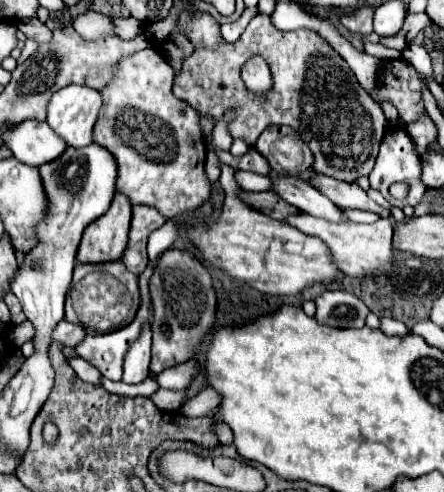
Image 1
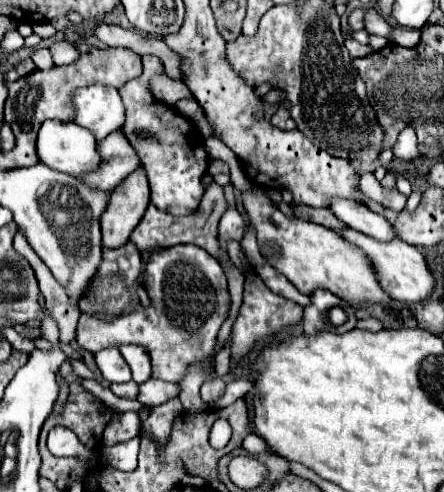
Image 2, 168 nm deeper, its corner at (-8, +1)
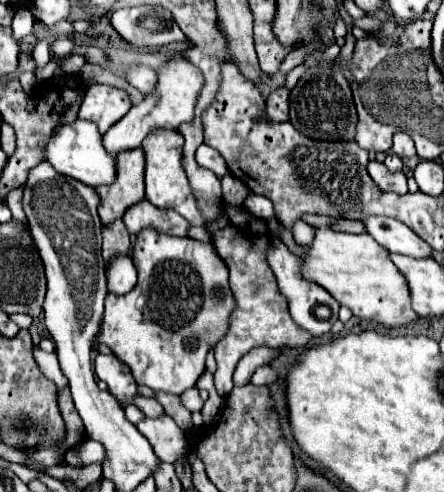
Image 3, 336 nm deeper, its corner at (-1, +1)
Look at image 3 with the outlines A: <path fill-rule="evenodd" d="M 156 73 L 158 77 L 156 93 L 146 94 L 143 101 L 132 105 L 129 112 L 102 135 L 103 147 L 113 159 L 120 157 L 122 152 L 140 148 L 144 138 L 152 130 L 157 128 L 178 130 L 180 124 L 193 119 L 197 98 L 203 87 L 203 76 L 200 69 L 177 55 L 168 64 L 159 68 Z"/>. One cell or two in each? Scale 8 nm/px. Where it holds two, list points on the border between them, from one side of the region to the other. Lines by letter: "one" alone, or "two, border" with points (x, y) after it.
A: one

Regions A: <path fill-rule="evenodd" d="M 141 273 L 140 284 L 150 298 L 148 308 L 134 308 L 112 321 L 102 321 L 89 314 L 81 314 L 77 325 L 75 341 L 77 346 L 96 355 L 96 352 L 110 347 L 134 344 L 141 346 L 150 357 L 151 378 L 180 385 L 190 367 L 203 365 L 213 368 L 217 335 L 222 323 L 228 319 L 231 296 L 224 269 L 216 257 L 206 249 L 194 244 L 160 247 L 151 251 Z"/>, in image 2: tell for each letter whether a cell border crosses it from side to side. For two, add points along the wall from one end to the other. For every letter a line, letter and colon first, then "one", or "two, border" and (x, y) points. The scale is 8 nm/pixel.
A: one

